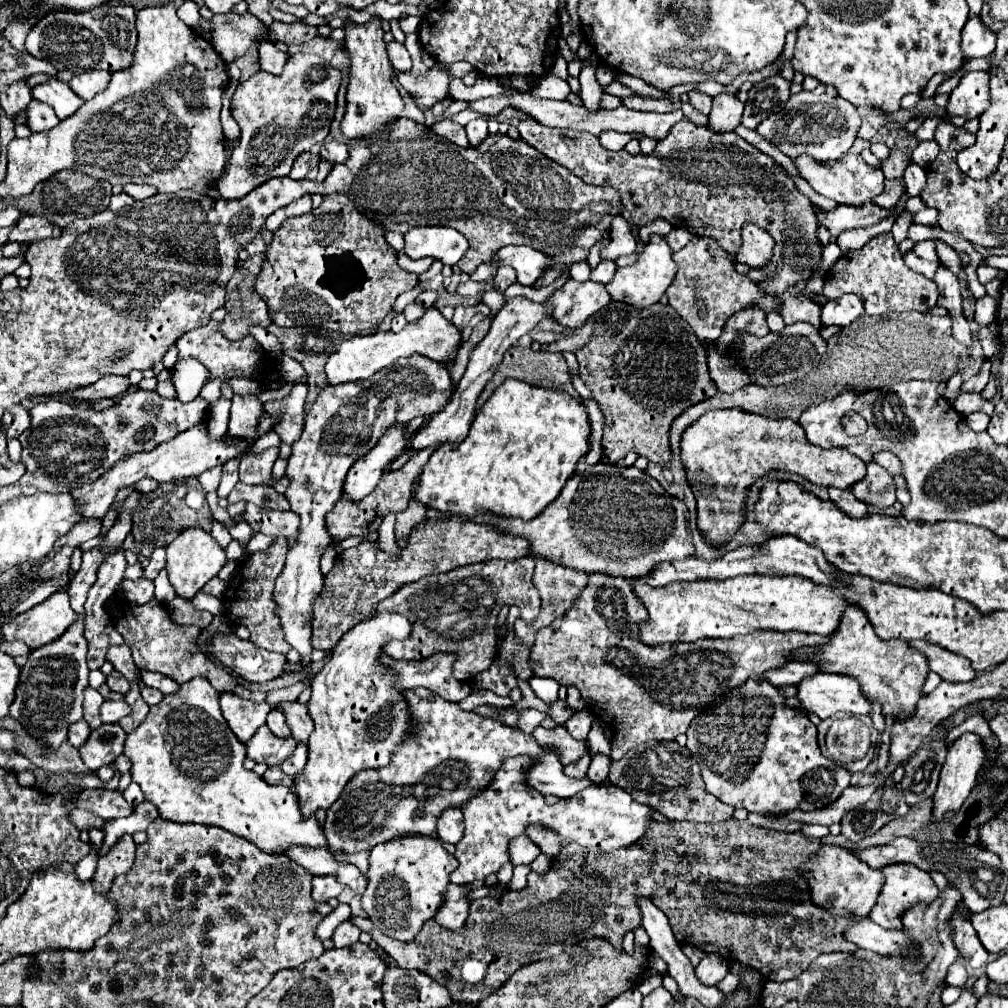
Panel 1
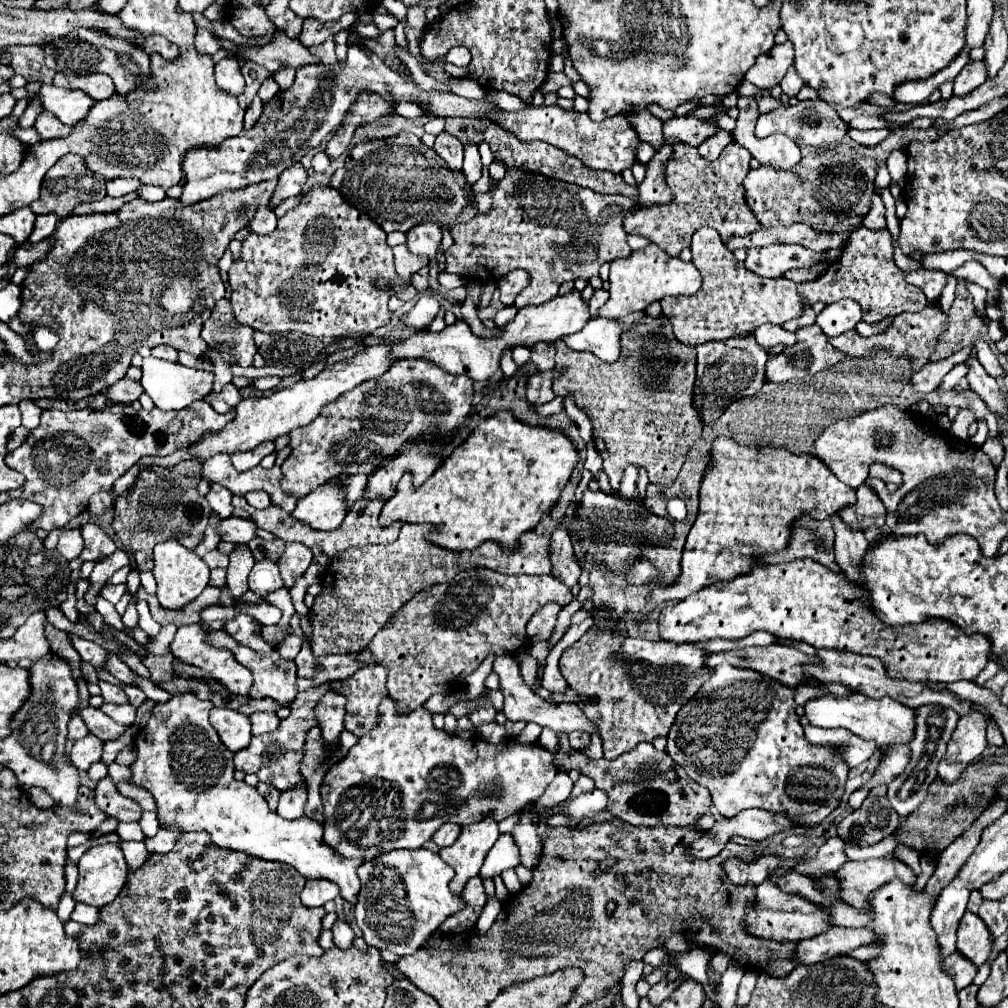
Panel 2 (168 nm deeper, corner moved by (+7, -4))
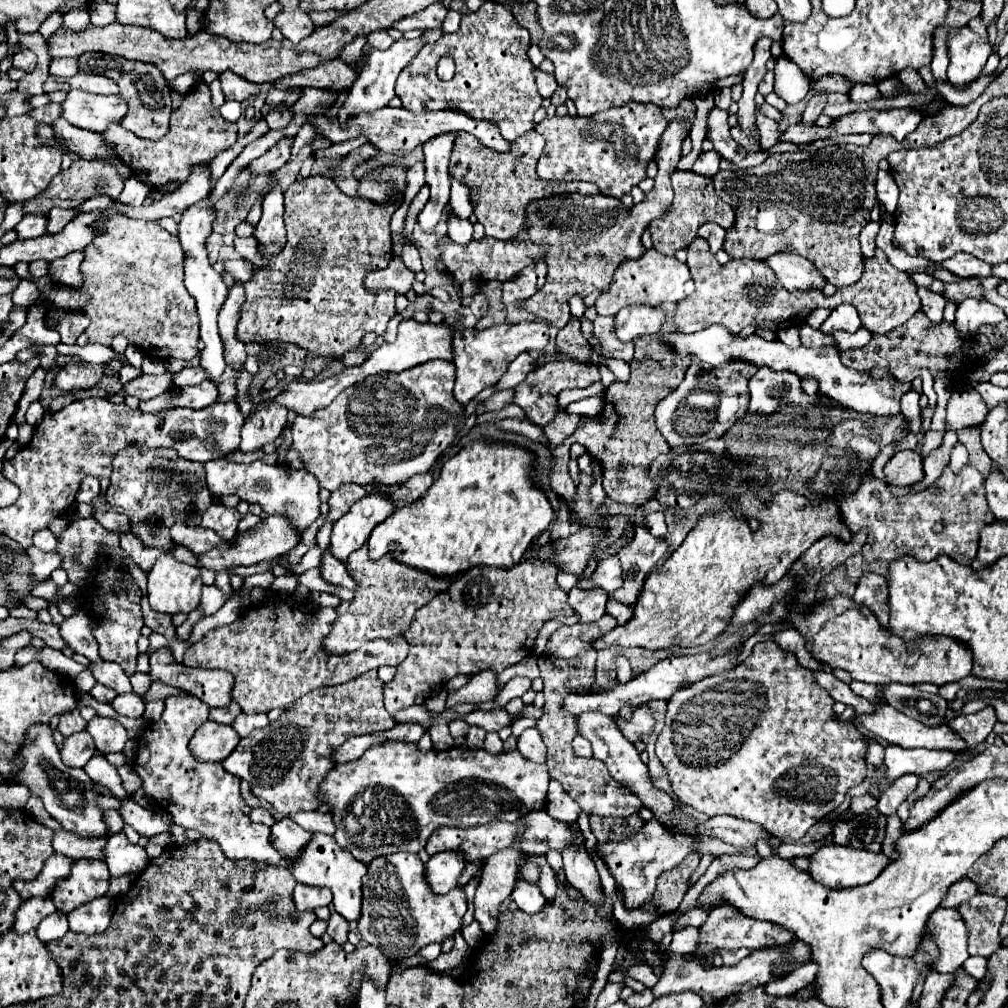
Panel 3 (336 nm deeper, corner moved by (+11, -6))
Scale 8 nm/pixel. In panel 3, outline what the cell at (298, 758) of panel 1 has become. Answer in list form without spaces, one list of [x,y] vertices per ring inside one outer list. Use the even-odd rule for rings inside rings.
[[[283,818],[271,826],[271,844],[283,858],[299,858],[299,850],[311,842],[311,832],[303,830],[299,824],[295,824],[289,818]]]

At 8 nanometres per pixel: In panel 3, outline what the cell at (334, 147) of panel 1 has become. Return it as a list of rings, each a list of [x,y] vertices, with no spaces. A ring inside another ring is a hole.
[[[419,36],[419,38],[413,38],[413,40],[407,40],[407,38],[401,38],[397,40],[391,48],[387,50],[371,50],[367,54],[367,62],[363,66],[363,70],[359,72],[359,78],[357,82],[353,84],[343,108],[339,110],[339,120],[345,122],[351,114],[359,114],[359,112],[375,112],[379,108],[385,108],[389,104],[389,100],[395,96],[395,80],[397,76],[401,74],[401,70],[419,54],[419,50],[423,48],[425,44],[425,38]]]

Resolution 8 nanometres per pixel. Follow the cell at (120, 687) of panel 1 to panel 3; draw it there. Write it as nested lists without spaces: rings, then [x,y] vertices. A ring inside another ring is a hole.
[[[95,684],[93,688],[91,688],[91,692],[89,692],[97,702],[113,702],[113,698],[117,696],[117,692],[113,690],[113,688],[107,688],[107,686],[103,686],[103,684]]]

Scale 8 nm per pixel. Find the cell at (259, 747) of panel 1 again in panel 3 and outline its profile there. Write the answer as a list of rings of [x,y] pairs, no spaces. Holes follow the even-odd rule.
[[[369,670],[347,684],[319,688],[293,702],[267,728],[241,738],[223,768],[247,780],[251,792],[265,798],[281,814],[317,810],[323,804],[319,802],[319,784],[335,768],[333,752],[351,736],[381,732],[391,726],[395,726],[395,720],[383,706],[383,682],[377,678],[377,670]]]

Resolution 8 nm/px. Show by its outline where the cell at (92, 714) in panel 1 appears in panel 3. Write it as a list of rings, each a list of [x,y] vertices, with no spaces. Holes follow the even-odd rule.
[[[93,718],[89,724],[87,724],[87,732],[93,736],[95,740],[95,748],[101,752],[101,754],[109,754],[109,752],[121,752],[125,742],[129,740],[127,736],[127,730],[117,722],[117,720],[111,720],[111,718]]]

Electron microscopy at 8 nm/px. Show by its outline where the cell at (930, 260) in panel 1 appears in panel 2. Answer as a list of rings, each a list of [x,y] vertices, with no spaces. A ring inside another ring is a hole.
[[[925,268],[907,270],[903,274],[909,284],[915,284],[925,292],[927,300],[937,300],[941,296],[941,290],[943,290],[945,278],[947,278],[947,274],[941,270],[925,270]]]

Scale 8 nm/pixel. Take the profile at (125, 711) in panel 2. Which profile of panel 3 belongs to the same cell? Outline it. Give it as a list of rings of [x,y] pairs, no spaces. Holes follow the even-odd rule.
[[[135,692],[119,694],[119,696],[111,702],[111,706],[117,710],[117,714],[129,716],[129,718],[139,718],[139,716],[143,716],[143,712],[145,712],[143,696],[135,694]]]

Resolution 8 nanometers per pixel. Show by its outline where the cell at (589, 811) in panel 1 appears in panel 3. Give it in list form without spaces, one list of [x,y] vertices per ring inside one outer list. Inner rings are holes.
[[[439,852],[425,864],[425,878],[435,894],[445,894],[457,886],[465,858],[457,852]]]

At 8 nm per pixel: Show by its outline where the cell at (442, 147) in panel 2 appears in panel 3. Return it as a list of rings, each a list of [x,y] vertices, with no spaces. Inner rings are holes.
[[[449,216],[449,238],[457,244],[471,242],[473,236],[473,224],[469,220],[461,220],[455,216]]]

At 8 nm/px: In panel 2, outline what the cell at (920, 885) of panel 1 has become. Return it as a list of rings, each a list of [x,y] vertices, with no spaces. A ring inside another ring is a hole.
[[[881,858],[865,860],[865,862],[847,862],[837,872],[841,882],[841,896],[847,904],[855,904],[855,908],[863,908],[867,904],[867,896],[887,884],[887,880],[899,878],[905,884],[915,884],[917,876],[903,862],[887,862]]]

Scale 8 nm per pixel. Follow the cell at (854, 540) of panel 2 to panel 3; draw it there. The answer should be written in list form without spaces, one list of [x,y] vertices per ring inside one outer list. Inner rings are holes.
[[[865,574],[855,590],[855,602],[859,602],[861,606],[867,606],[877,618],[879,624],[883,628],[887,628],[887,618],[889,618],[889,610],[887,610],[887,582],[883,576],[877,574]]]

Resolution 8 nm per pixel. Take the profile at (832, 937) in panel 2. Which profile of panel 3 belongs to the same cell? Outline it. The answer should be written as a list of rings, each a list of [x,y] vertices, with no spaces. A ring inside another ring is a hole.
[[[687,927],[683,930],[676,931],[674,933],[672,942],[667,949],[661,947],[658,943],[657,948],[661,953],[666,954],[669,957],[665,968],[663,968],[663,974],[659,976],[657,984],[653,986],[653,994],[655,998],[659,996],[665,996],[665,994],[677,994],[677,992],[685,992],[685,990],[691,990],[695,994],[699,994],[705,1004],[715,1004],[719,1002],[721,998],[725,998],[727,994],[737,994],[737,992],[743,992],[743,990],[751,990],[755,986],[763,986],[771,980],[777,980],[777,976],[771,974],[771,966],[773,964],[783,964],[789,960],[791,968],[799,968],[801,964],[809,962],[809,956],[811,956],[811,950],[803,944],[803,942],[795,942],[793,948],[789,950],[789,954],[781,954],[777,950],[753,950],[751,956],[743,958],[741,962],[737,962],[735,966],[723,966],[721,970],[705,970],[697,960],[691,960],[687,962],[684,955],[692,953],[695,949],[697,940],[699,940],[699,928]]]

